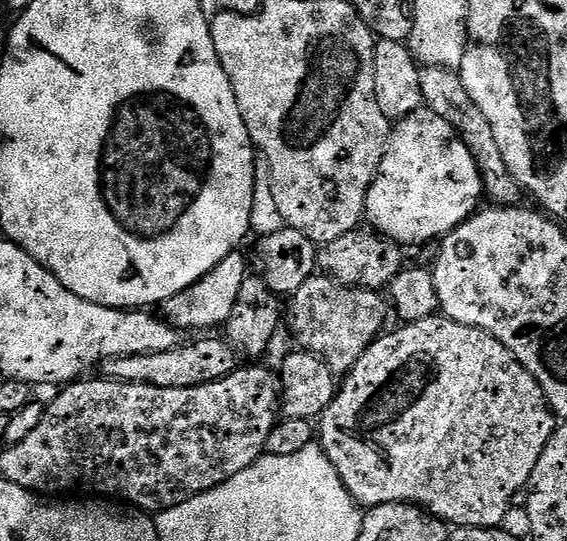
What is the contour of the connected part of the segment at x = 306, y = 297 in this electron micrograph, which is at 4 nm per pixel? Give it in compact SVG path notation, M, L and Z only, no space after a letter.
M316 274L286 301L285 324L291 327L291 336L302 351L319 357L335 378L342 378L384 331L389 304L381 297L379 292L345 288L326 274Z

